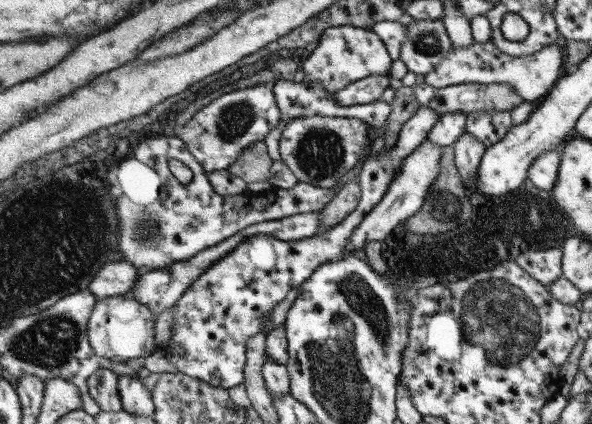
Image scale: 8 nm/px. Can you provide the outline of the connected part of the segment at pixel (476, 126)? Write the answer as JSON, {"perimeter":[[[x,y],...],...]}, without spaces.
{"perimeter":[[[511,109],[470,112],[466,117],[465,127],[465,132],[479,139],[486,147],[491,146],[513,127]]]}

